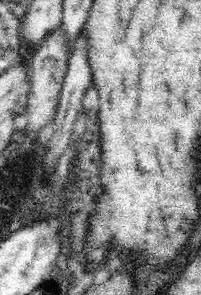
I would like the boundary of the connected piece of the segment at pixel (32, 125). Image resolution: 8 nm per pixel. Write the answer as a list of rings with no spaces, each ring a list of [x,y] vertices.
[[[60,27],[56,28],[54,32],[50,32],[44,38],[42,46],[32,49],[32,69],[30,70],[30,93],[27,99],[27,106],[21,110],[28,120],[24,133],[28,134],[30,138],[34,136],[42,136],[42,129],[53,120],[54,112],[59,104],[60,92],[62,92],[62,83],[68,68],[69,60],[69,39],[66,32]]]

